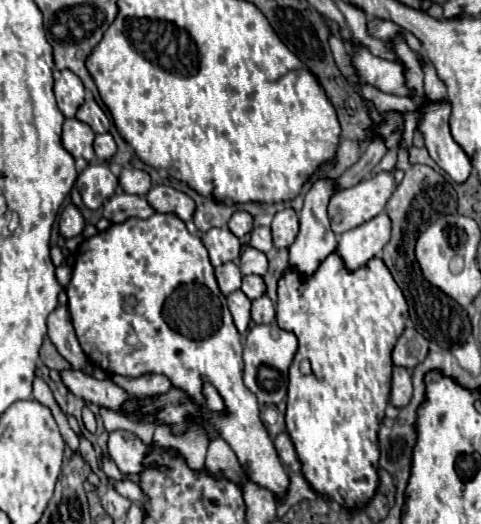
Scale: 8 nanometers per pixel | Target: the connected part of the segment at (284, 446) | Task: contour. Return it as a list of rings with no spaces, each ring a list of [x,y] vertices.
[[[286,432],[278,434],[278,438],[274,440],[274,446],[276,446],[276,452],[284,466],[292,466],[296,462],[296,450],[294,450],[294,444]]]

